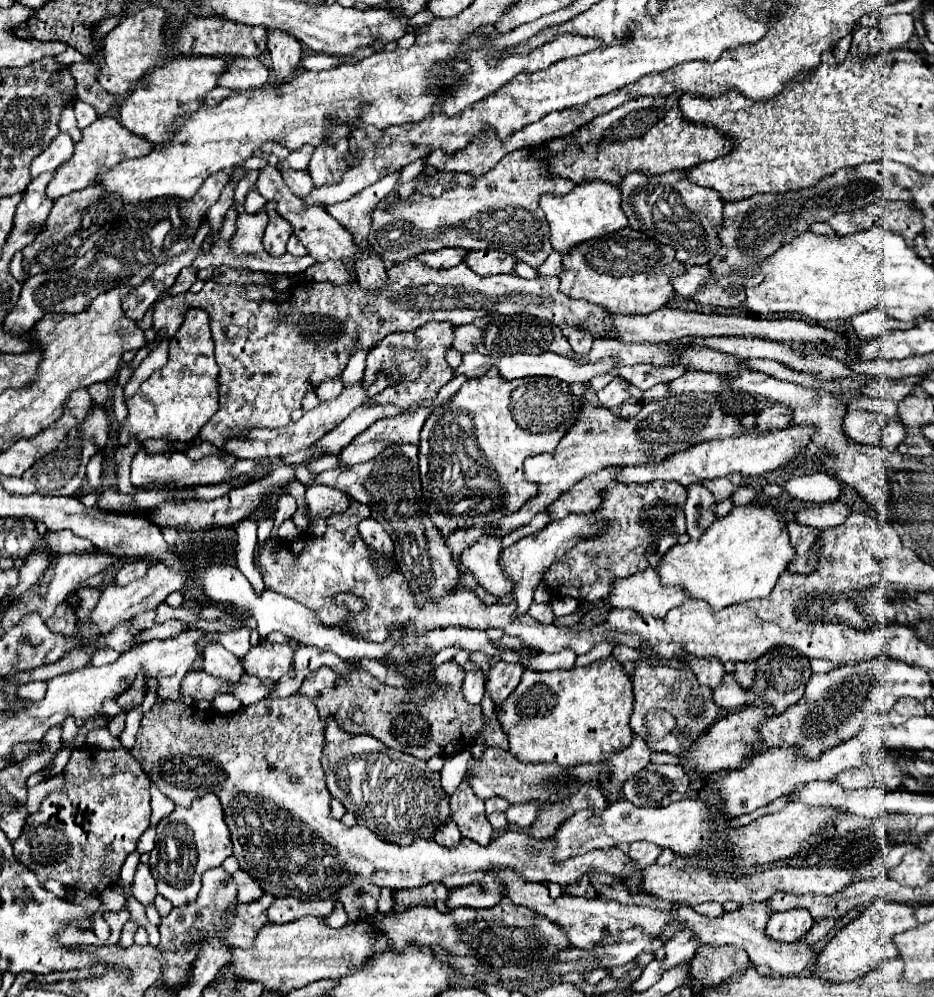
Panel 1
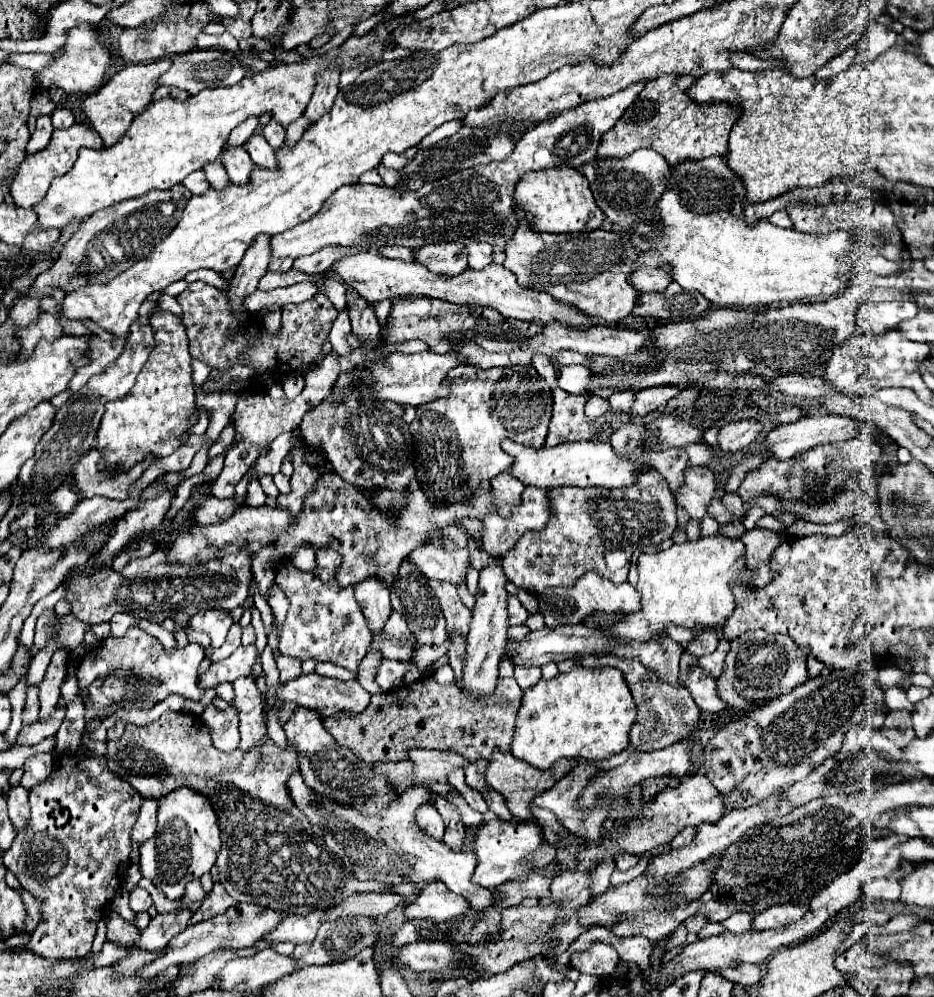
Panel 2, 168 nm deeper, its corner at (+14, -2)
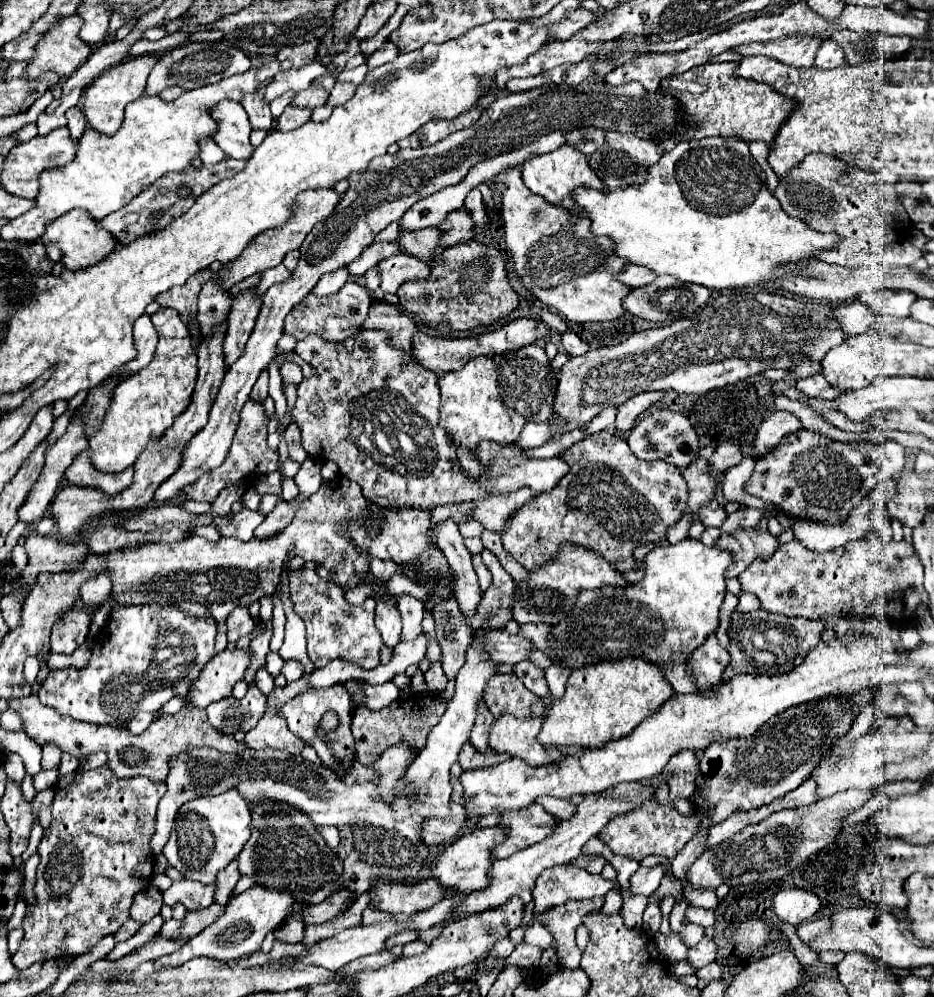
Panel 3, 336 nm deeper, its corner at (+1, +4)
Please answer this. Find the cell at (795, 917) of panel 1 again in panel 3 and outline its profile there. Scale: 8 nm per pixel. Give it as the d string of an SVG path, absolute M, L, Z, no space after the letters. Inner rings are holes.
M799 888L781 890L773 902L773 910L775 910L777 918L781 922L787 922L793 926L799 926L799 924L811 920L819 908L821 908L819 898L807 890L799 890Z

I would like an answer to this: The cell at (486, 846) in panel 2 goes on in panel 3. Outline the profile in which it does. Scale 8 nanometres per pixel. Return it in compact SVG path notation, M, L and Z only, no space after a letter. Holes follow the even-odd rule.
M491 826L491 828L477 828L465 836L461 836L457 842L453 842L451 846L445 846L439 856L437 856L437 864L433 870L433 876L443 884L443 886L451 886L455 890L479 890L479 888L487 888L487 880L489 878L489 870L491 864L495 860L495 856L491 854L491 850L499 844L503 844L505 838L505 830L501 826Z

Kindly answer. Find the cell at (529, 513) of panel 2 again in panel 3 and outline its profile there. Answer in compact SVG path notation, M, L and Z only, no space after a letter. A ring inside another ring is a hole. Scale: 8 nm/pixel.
M519 488L519 492L509 492L507 496L487 496L479 502L471 518L483 522L487 530L503 534L503 528L507 526L507 520L511 520L511 514L515 514L523 504L531 502L535 496L537 494L531 492L531 488Z

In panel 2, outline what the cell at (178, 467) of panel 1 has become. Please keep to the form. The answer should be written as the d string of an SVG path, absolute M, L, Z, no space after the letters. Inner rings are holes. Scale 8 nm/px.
M90 450L80 458L80 462L74 468L72 486L84 498L92 498L92 496L104 496L104 498L116 498L116 500L128 498L128 486L136 478L140 478L140 474L154 462L154 458L146 458L138 466L132 466L130 470L126 470L118 476L110 476L96 468L98 458L100 458L98 450Z

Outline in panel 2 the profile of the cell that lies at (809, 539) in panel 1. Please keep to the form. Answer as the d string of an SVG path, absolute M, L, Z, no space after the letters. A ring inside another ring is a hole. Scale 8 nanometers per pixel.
M754 528L754 530L746 530L740 536L740 540L746 546L746 568L750 568L754 572L750 584L754 588L766 586L766 582L770 582L770 578L772 578L768 560L770 560L770 554L774 552L774 546L782 544L782 538L776 532L770 532L764 528Z

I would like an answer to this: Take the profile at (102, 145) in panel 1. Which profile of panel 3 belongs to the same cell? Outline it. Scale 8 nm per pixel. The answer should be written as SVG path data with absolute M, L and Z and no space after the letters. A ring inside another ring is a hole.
M57 128L53 132L49 132L47 136L35 136L33 140L15 146L5 164L3 164L3 188L9 194L21 196L21 198L37 198L39 194L39 174L51 168L61 168L63 164L69 164L75 158L79 140L71 138L69 128Z

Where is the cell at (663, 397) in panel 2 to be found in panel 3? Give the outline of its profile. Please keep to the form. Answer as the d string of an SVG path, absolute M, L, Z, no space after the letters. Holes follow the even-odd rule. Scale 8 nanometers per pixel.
M643 392L639 396L633 396L629 398L625 404L621 404L617 410L617 422L615 422L615 428L621 430L621 432L627 432L633 428L635 420L647 410L651 408L655 402L659 402L667 392Z

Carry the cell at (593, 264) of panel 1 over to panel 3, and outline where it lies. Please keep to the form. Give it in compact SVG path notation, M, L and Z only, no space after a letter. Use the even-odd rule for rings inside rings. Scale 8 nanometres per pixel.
M507 168L497 174L497 180L507 186L501 200L501 220L505 230L505 244L513 260L513 270L523 280L523 286L551 310L565 316L569 322L597 322L597 320L617 320L625 314L623 298L631 292L625 284L617 280L619 272L627 266L627 260L615 256L615 244L607 236L595 236L591 232L591 220L587 216L571 216L559 206L551 206L543 196L533 194L521 180L521 170Z

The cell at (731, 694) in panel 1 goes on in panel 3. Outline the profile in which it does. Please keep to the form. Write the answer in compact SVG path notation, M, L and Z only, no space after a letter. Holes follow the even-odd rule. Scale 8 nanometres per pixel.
M709 636L689 660L689 670L697 678L697 686L703 692L711 692L723 682L723 672L729 666L729 652L717 642L715 636Z

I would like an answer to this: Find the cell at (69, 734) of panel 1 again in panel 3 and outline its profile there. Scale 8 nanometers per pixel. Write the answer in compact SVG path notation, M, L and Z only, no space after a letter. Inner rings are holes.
M77 600L73 610L67 612L63 616L63 620L53 626L51 652L65 654L65 656L73 654L85 642L85 636L89 632L89 624L91 624L91 616L93 616L93 612L87 610L81 600Z

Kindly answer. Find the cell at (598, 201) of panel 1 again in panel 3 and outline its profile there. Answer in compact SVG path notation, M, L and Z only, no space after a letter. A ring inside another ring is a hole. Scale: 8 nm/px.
M567 144L549 152L549 154L535 156L535 158L527 160L521 166L521 172L523 172L523 182L527 184L527 188L531 192L543 196L553 206L561 206L561 208L567 208L567 212L575 212L575 216L583 216L583 212L579 212L579 208L575 208L575 204L571 204L571 190L575 190L577 186L605 188L603 182L591 170L587 156L581 154L579 150L575 150L573 146L567 146Z

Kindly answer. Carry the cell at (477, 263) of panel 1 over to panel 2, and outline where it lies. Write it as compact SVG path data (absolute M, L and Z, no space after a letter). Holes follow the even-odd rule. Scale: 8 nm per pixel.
M434 242L414 250L414 260L432 274L460 274L468 268L466 248L460 242Z

